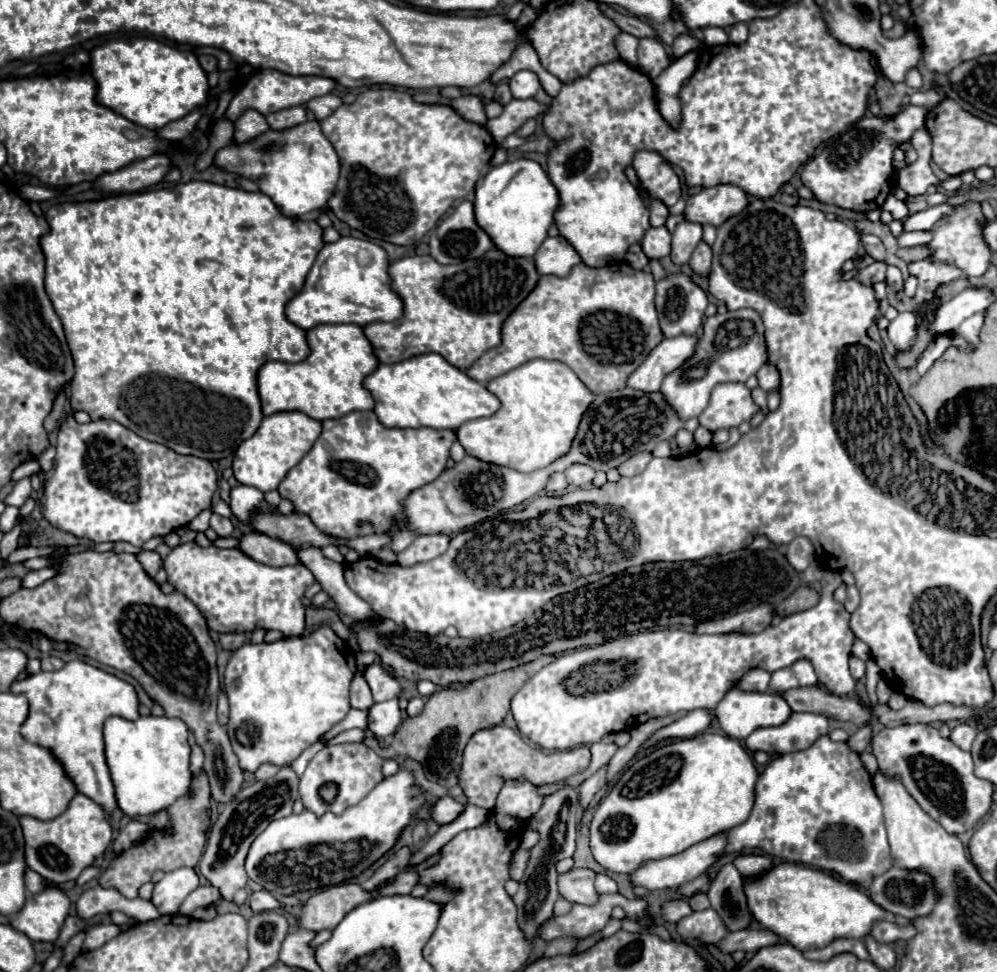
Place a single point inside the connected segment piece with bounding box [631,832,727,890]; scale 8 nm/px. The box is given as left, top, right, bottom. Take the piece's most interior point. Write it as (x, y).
(669, 873)

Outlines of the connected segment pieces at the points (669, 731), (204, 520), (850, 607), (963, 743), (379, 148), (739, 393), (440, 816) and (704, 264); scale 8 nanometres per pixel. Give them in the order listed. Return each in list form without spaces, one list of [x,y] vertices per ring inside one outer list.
[[[693,710],[693,712],[685,714],[683,718],[679,718],[677,722],[661,728],[661,732],[655,732],[645,746],[651,746],[651,744],[655,744],[657,740],[663,740],[663,738],[693,738],[699,732],[705,732],[709,728],[709,722],[711,722],[709,712]]]
[[[203,510],[191,524],[189,528],[195,530],[195,532],[205,532],[209,528],[209,516],[211,516],[211,510]]]
[[[847,586],[847,600],[845,600],[845,610],[855,612],[859,606],[859,592],[855,586]]]
[[[957,724],[953,730],[951,730],[951,740],[953,744],[957,744],[961,750],[971,750],[971,744],[977,736],[977,730],[971,726],[971,724]]]
[[[393,88],[365,90],[353,104],[343,104],[319,124],[341,156],[339,184],[327,208],[341,222],[365,236],[401,246],[421,242],[425,234],[437,226],[441,216],[473,190],[475,182],[481,178],[481,170],[497,148],[487,128],[461,118],[451,106],[417,104],[411,94]]]
[[[717,384],[717,388],[711,392],[709,406],[699,414],[699,424],[711,432],[719,428],[733,428],[743,420],[751,420],[757,410],[759,408],[751,400],[751,390],[745,384]]]
[[[443,796],[439,798],[433,806],[431,806],[431,818],[437,822],[437,824],[449,824],[451,820],[457,818],[457,814],[463,810],[463,804],[455,802],[453,798],[449,796]]]
[[[701,242],[701,244],[695,248],[689,266],[691,266],[691,270],[693,270],[697,276],[709,276],[709,272],[711,272],[711,258],[713,258],[711,248],[709,248],[705,242]]]

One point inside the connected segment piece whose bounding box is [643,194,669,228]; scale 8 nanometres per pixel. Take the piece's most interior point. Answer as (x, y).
(659, 213)

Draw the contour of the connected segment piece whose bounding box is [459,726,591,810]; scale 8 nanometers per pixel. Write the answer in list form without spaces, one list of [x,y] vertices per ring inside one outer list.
[[[493,726],[487,730],[479,730],[463,752],[463,766],[459,772],[459,786],[463,788],[467,802],[485,810],[491,810],[497,798],[497,792],[501,788],[501,780],[505,778],[527,778],[529,782],[543,786],[561,782],[589,766],[591,754],[589,746],[581,744],[573,750],[563,752],[545,752],[541,748],[531,746],[519,730],[507,728],[507,726]]]

